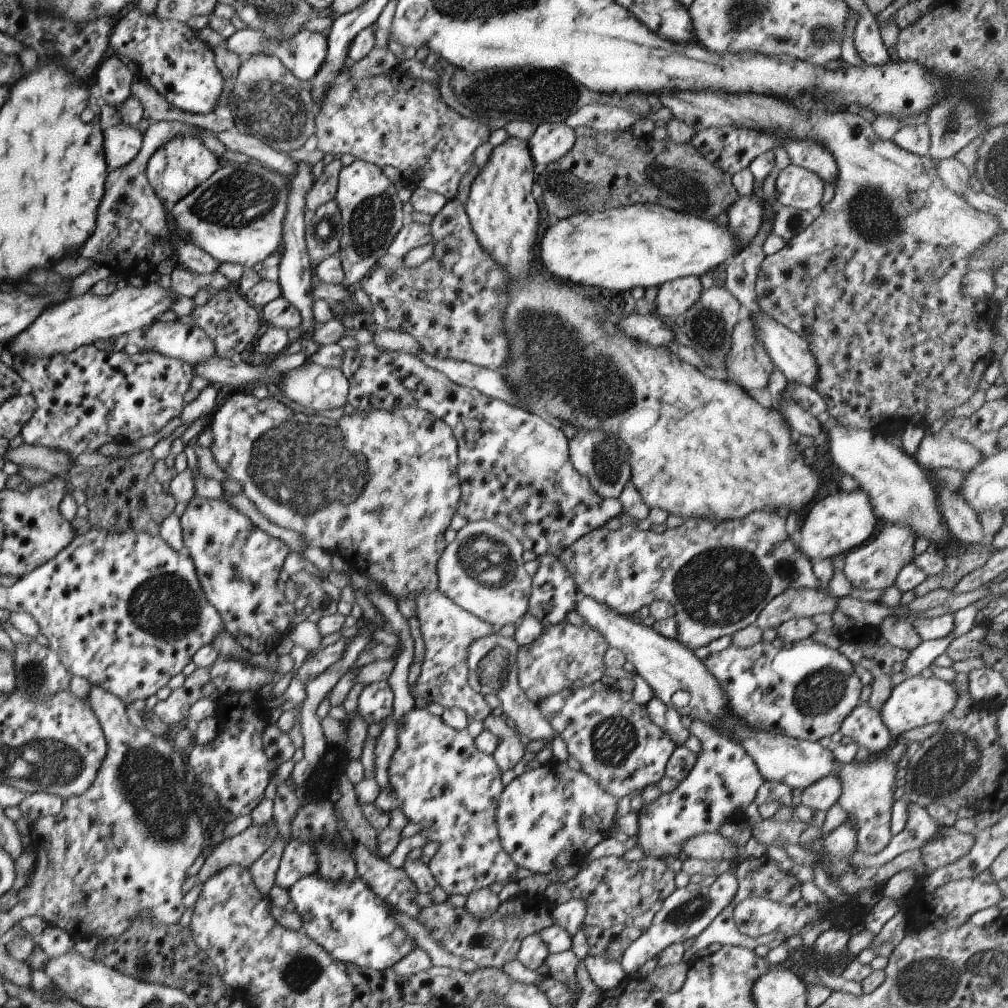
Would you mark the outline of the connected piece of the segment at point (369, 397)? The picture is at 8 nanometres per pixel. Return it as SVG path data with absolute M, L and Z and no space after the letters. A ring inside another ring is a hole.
M358 344L357 348L344 350L342 354L342 362L338 369L347 378L348 396L347 403L358 412L369 412L371 410L382 409L403 409L404 407L414 405L417 409L424 411L432 418L440 419L446 426L449 426L451 433L456 441L456 454L458 464L456 467L456 474L459 484L459 501L456 507L456 513L465 518L466 521L479 521L486 519L501 526L502 529L507 530L520 544L523 551L531 550L537 557L544 555L552 555L559 557L561 552L568 548L575 540L588 534L596 527L601 527L610 518L616 517L622 512L621 506L617 499L601 499L586 482L583 476L580 476L571 465L568 454L568 440L565 439L561 430L555 423L545 422L543 416L535 413L527 413L525 409L515 405L509 405L498 399L487 397L480 394L477 390L469 389L468 387L461 387L448 380L443 374L424 366L415 355L411 355L402 351L385 351L380 350L375 344ZM467 430L479 430L481 436L475 442L465 442L463 435Z

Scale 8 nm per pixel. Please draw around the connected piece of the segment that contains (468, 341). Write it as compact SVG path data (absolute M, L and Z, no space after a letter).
M446 200L445 205L432 217L429 228L434 250L432 256L426 262L423 262L420 266L414 268L402 265L399 266L399 268L395 268L395 270L386 270L385 268L377 266L375 270L371 269L359 284L361 284L360 288L363 292L369 297L369 302L371 303L371 316L373 317L373 321L375 321L377 329L388 329L409 334L409 337L412 337L414 342L417 342L417 345L421 350L435 357L444 357L445 359L454 359L455 361L466 361L471 365L486 367L487 369L499 369L508 357L508 343L502 334L501 325L502 311L506 304L506 282L508 281L508 277L486 253L481 251L463 210L464 206L459 204L457 200Z

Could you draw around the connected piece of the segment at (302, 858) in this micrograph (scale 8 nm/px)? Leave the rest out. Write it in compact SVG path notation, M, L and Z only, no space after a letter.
M291 839L284 846L274 875L274 886L288 890L299 878L315 873L316 857L312 847Z

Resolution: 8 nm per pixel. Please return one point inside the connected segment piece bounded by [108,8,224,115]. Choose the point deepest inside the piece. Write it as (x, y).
(179, 67)

